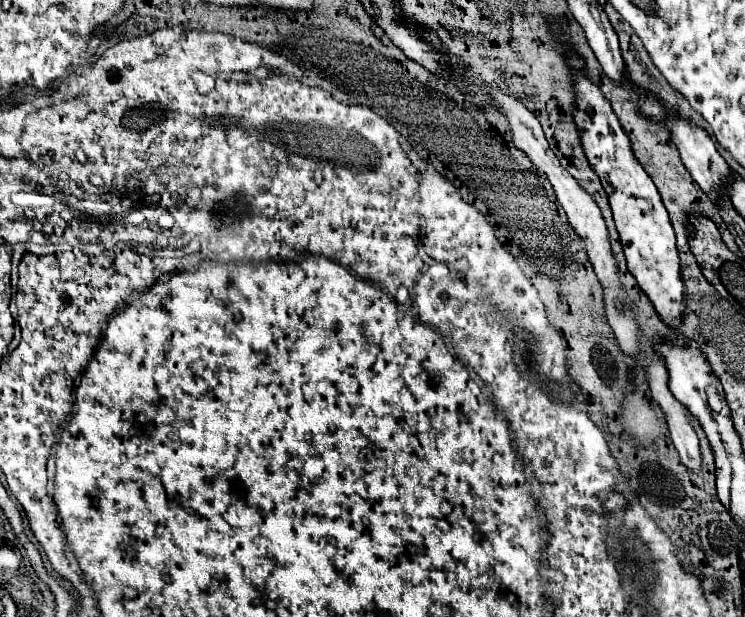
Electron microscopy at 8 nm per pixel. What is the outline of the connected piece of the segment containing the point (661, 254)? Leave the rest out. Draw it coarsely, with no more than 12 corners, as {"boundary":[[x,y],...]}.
{"boundary":[[575,80],[587,160],[659,318],[687,308],[675,230],[609,102]]}

